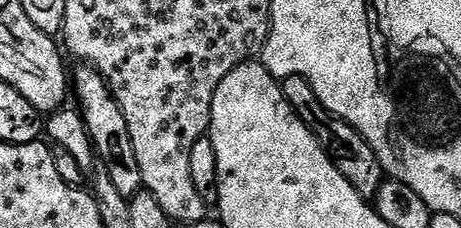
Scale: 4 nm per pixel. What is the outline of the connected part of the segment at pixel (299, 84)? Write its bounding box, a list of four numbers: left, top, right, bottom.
[281,76,387,200]

